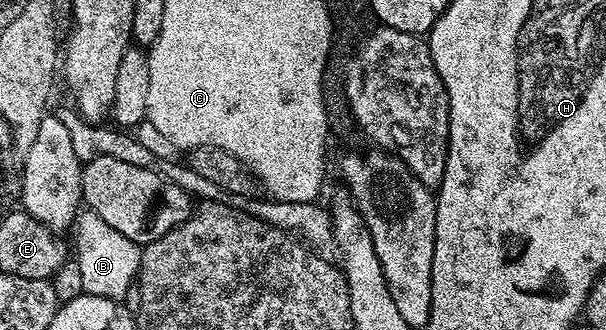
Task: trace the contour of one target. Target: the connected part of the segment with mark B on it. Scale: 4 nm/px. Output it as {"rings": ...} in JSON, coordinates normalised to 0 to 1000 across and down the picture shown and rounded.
{"rings":[[[142,630],[132,633],[130,645],[124,655],[120,676],[122,709],[124,770],[120,770],[120,782],[122,791],[134,800],[137,885],[153,897],[173,897],[175,903],[191,909],[208,906],[208,891],[215,879],[218,888],[229,839],[229,791],[236,773],[231,736],[213,727],[213,715],[200,715],[200,703],[193,703],[193,691],[180,691],[180,679],[173,679],[173,667],[167,667],[167,655],[160,655],[160,642]]]}

